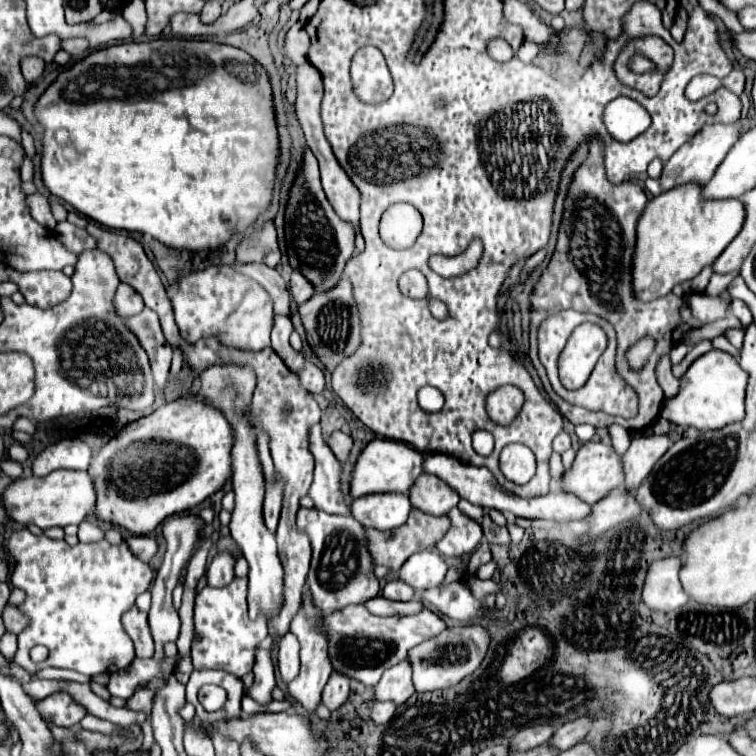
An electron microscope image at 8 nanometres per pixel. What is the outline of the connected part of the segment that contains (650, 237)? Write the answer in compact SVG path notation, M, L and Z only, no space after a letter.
M680 185L648 201L642 217L638 219L638 241L634 247L634 295L638 301L660 299L682 281L690 281L706 265L712 265L726 245L738 235L738 229L742 229L746 213L738 199L702 201L700 193L702 187L698 185Z

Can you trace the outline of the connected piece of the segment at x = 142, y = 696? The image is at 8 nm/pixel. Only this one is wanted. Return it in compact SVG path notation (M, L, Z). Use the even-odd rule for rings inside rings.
M142 688L138 689L138 691L126 701L126 707L128 707L130 711L140 711L140 713L150 715L150 705L152 705L152 701L154 701L154 691Z

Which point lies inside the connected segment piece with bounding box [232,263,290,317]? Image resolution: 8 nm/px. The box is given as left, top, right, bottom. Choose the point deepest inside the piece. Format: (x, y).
(269, 279)

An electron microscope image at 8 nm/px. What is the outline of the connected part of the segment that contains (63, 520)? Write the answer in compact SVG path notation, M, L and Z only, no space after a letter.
M54 471L46 477L20 477L12 481L4 493L4 511L20 525L38 525L40 529L66 527L82 523L96 503L96 491L90 475L86 471Z

